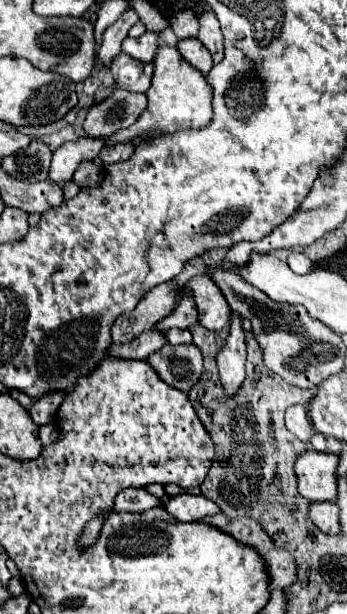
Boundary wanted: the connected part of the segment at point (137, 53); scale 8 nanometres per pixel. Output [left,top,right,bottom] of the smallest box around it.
[123,32,159,62]

